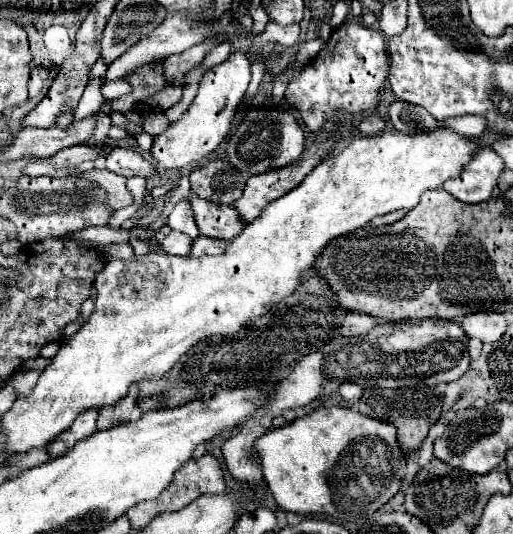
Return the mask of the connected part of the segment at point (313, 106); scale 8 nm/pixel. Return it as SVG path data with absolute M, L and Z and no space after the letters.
M342 23L336 27L316 61L304 65L286 87L286 103L300 115L306 129L318 135L336 115L378 113L382 89L388 75L388 51L382 35L360 23Z

